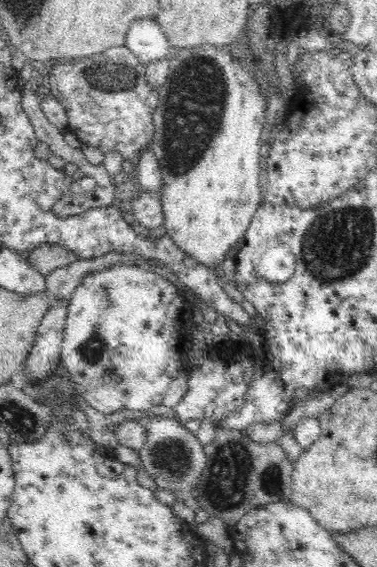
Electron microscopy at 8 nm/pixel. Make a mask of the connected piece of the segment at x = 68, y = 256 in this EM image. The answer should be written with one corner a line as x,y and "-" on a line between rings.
41,242
41,245
29,251
28,263
41,275
48,276
55,269
74,263
79,257
58,243

